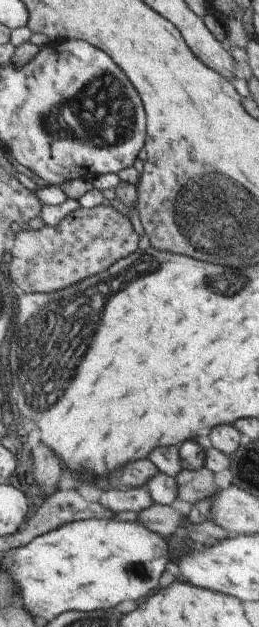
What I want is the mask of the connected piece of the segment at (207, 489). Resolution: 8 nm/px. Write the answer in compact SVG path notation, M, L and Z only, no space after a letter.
M206 465L195 471L183 470L176 479L179 485L179 499L188 501L193 506L203 499L211 500L218 490L213 483L213 473Z

